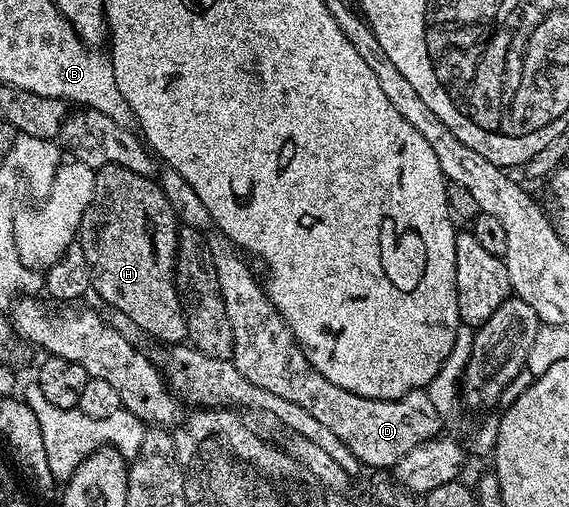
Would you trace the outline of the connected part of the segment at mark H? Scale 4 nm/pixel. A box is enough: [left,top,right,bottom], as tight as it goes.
[78,165,188,345]

